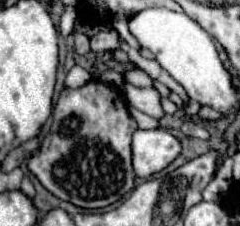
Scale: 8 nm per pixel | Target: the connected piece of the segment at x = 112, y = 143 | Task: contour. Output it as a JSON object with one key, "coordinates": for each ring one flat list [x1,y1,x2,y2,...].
{"coordinates":[[90,80,82,88,64,88,52,114,50,132,42,140,40,148,32,158,28,160,30,172,42,182,46,190,50,190,54,196,68,200,80,208,96,210,106,208,114,202,118,202,124,194,128,194,134,188,134,170,130,162,130,138,136,130,134,118,128,114,124,96,114,88,106,86,100,80]]}

